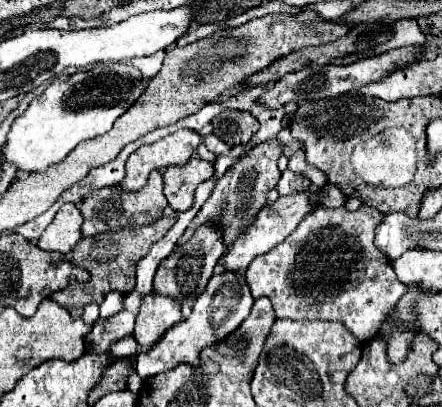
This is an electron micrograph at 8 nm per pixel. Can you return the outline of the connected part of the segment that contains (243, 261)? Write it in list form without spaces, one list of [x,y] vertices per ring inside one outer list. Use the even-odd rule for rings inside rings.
[[[306,190],[306,192],[298,192],[298,194],[292,194],[292,196],[280,196],[276,202],[272,202],[270,206],[264,206],[256,220],[244,230],[244,236],[240,236],[240,240],[236,240],[236,244],[232,244],[228,248],[228,252],[224,254],[224,270],[228,272],[244,272],[248,268],[248,264],[260,256],[260,254],[266,254],[270,252],[276,244],[280,244],[298,224],[300,220],[310,214],[316,204],[310,200],[310,192],[312,190]]]

